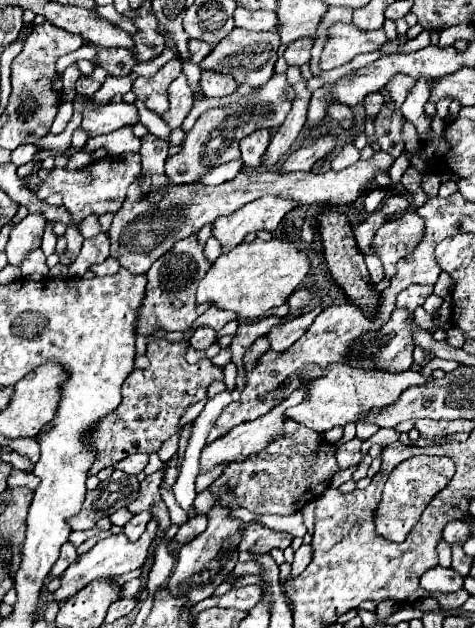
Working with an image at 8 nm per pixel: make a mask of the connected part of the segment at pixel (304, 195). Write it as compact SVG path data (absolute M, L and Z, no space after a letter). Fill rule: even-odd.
M148 134L142 138L142 170L146 176L152 178L152 190L146 198L140 196L138 184L132 184L128 190L128 196L122 204L122 208L114 214L112 226L108 230L108 236L112 240L112 256L130 270L132 274L144 274L148 268L166 254L174 242L184 240L192 234L196 234L204 224L212 224L220 216L228 216L230 212L242 208L244 204L264 196L264 194L280 194L290 196L298 200L304 206L312 204L350 204L354 202L362 188L370 188L374 184L374 174L378 170L388 170L394 162L390 154L376 152L370 160L358 160L356 164L340 170L340 172L326 172L326 174L314 174L314 172L274 172L274 170L254 170L254 172L240 172L234 180L222 182L220 186L204 186L204 184L188 184L188 186L166 186L164 176L164 162L168 158L168 142ZM158 200L158 204L154 204Z

